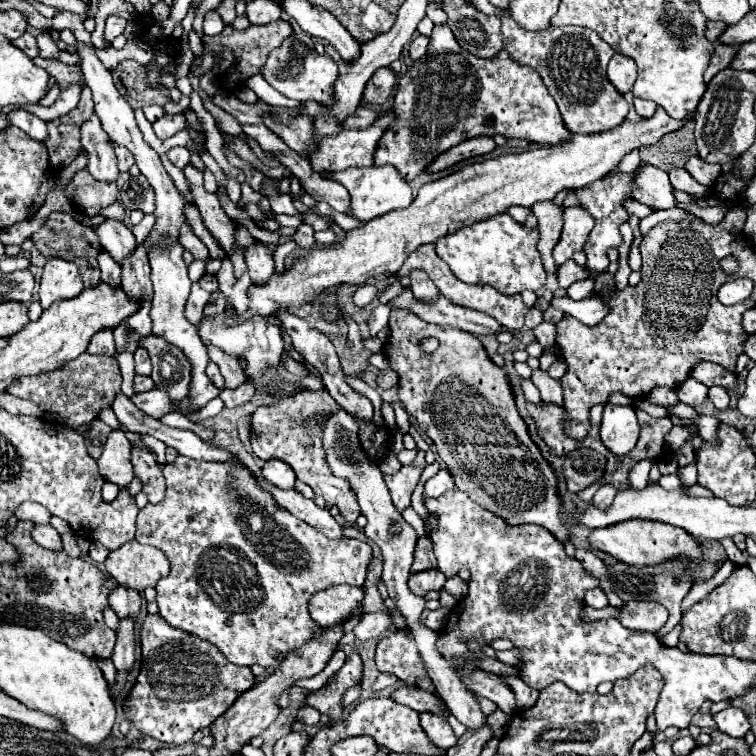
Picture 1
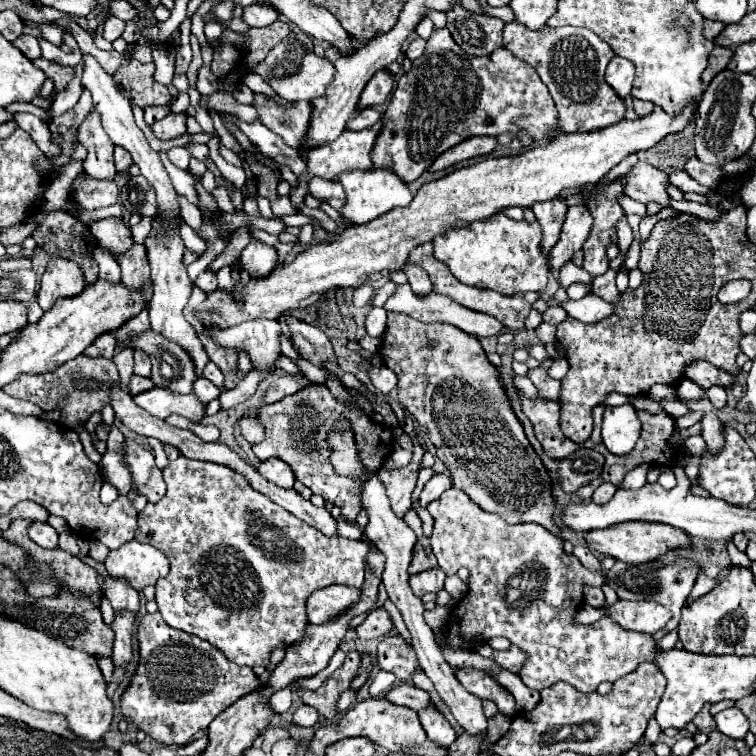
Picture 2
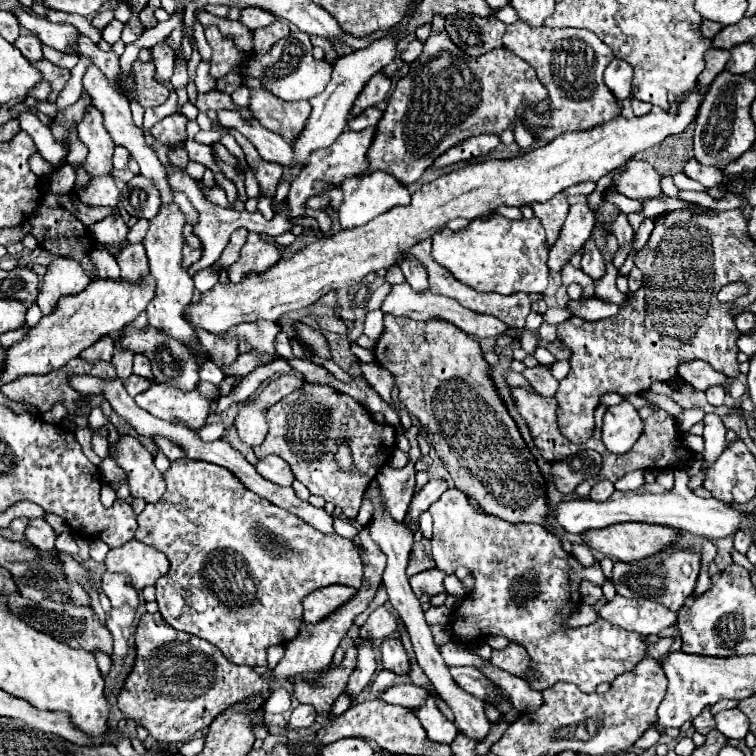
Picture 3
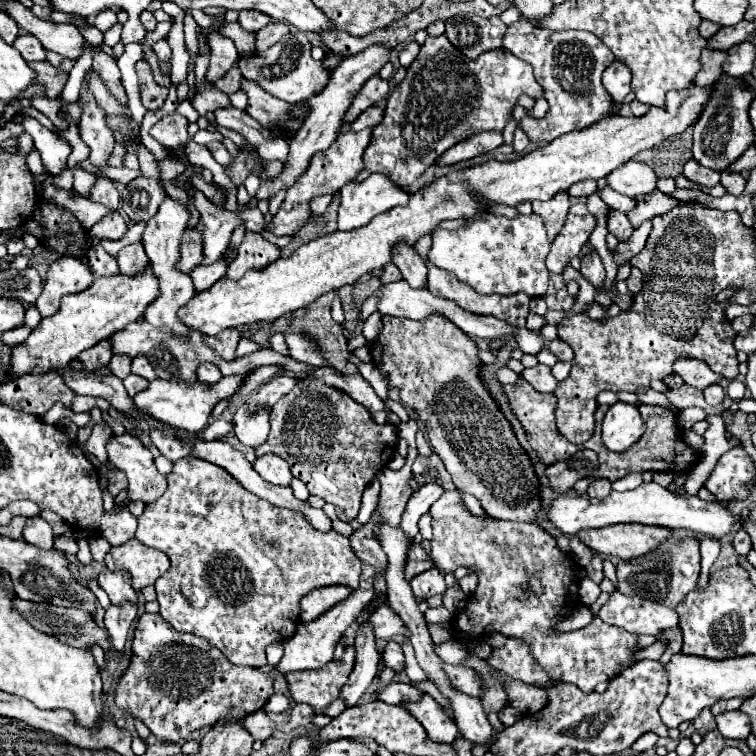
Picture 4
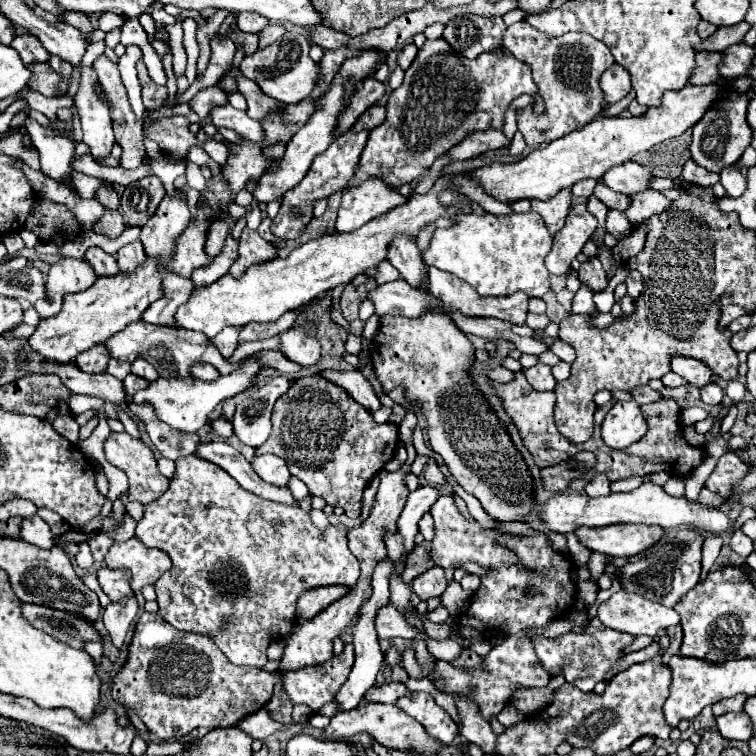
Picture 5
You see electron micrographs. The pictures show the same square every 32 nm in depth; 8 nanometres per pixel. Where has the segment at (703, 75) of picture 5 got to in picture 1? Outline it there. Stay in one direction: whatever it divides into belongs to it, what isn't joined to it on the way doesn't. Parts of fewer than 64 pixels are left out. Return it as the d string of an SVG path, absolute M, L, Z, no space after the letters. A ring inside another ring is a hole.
M714 44L714 54L712 54L712 60L710 60L710 66L706 68L704 72L704 82L708 84L720 70L728 68L732 58L736 54L736 48L734 46L726 46L726 44Z

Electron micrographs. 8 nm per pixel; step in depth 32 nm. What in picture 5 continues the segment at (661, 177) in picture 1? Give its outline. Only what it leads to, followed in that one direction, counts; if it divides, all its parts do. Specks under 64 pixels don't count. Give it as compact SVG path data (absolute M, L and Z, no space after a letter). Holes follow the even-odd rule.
M628 160L628 162L604 172L602 182L604 182L604 186L608 186L614 192L634 194L640 190L648 190L650 178L652 178L652 174L648 172L648 168Z

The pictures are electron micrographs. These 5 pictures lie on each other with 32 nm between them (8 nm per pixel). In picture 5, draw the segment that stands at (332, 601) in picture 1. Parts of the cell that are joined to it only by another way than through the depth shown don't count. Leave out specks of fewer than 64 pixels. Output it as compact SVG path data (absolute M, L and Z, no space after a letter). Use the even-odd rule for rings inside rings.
M320 586L304 592L296 604L296 616L298 620L310 620L318 612L322 612L328 604L340 600L348 592L346 586Z

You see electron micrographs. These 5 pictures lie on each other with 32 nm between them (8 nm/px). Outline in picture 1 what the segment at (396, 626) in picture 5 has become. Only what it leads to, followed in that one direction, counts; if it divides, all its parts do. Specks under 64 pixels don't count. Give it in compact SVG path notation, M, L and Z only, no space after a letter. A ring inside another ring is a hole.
M372 612L372 614L362 616L360 624L354 628L354 634L358 640L380 638L390 626L392 626L392 620L386 612Z

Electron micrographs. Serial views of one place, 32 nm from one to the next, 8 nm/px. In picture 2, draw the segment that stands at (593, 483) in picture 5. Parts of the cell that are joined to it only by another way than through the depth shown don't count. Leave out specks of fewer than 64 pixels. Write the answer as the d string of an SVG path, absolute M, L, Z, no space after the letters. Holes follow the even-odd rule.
M602 482L602 484L594 490L592 500L594 500L596 504L606 504L606 502L612 498L614 492L616 492L616 486L614 486L614 484L610 484L610 482Z

